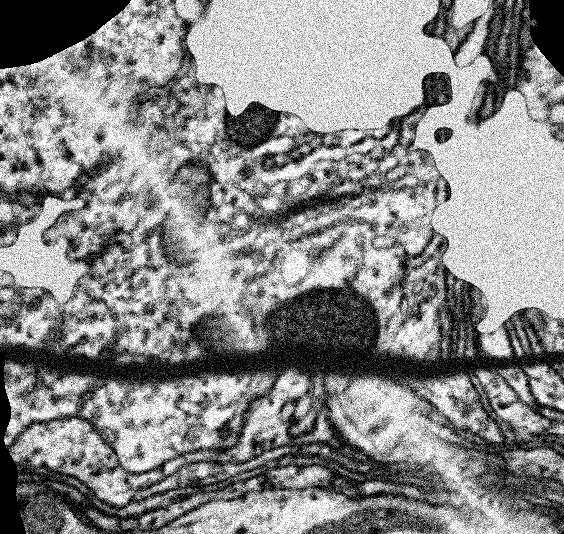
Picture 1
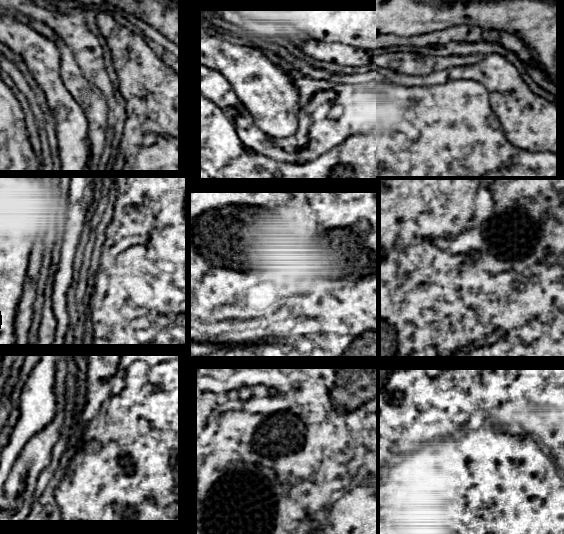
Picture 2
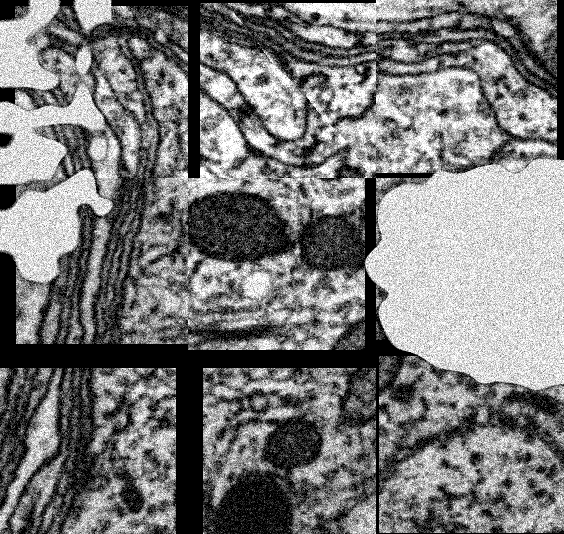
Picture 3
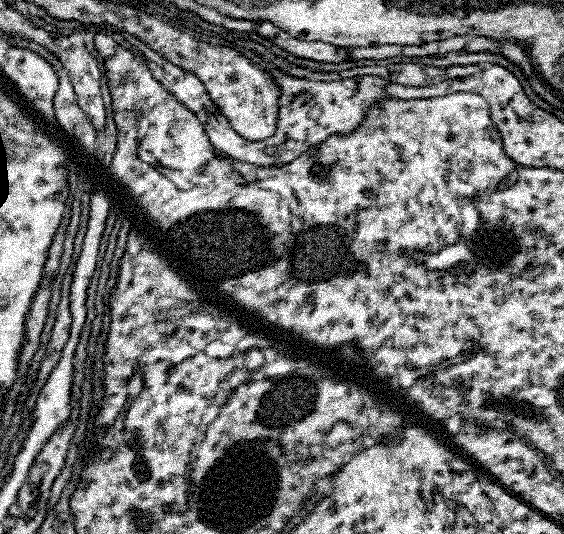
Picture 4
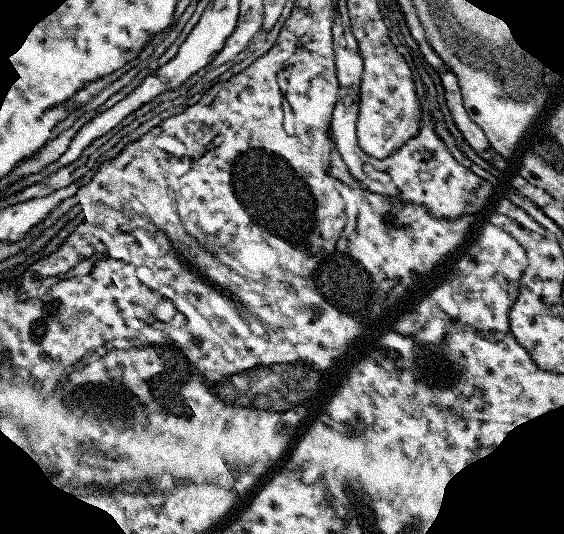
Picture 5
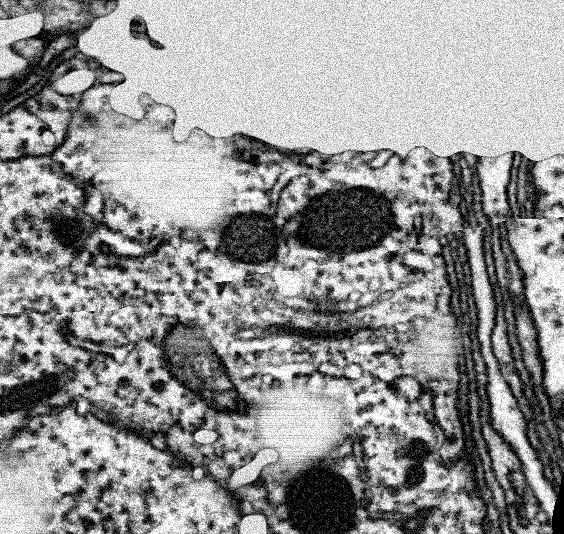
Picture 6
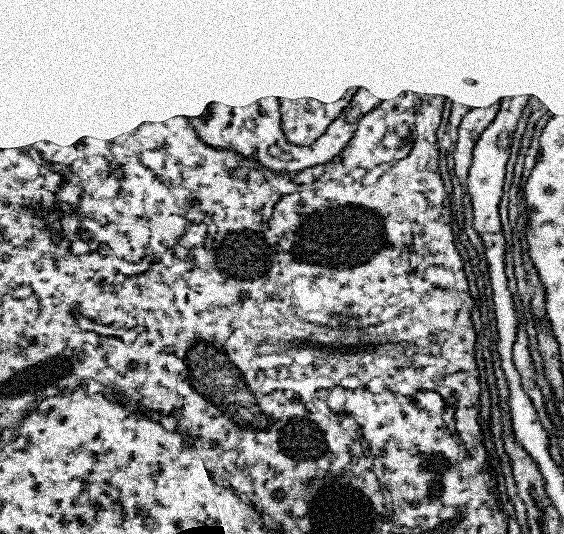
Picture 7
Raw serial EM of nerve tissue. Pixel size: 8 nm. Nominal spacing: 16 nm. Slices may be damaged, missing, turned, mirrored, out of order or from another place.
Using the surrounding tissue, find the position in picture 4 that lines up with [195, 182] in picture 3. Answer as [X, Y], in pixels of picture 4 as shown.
[177, 201]

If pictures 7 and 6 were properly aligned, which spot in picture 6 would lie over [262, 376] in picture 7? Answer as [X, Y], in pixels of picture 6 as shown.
[241, 362]

